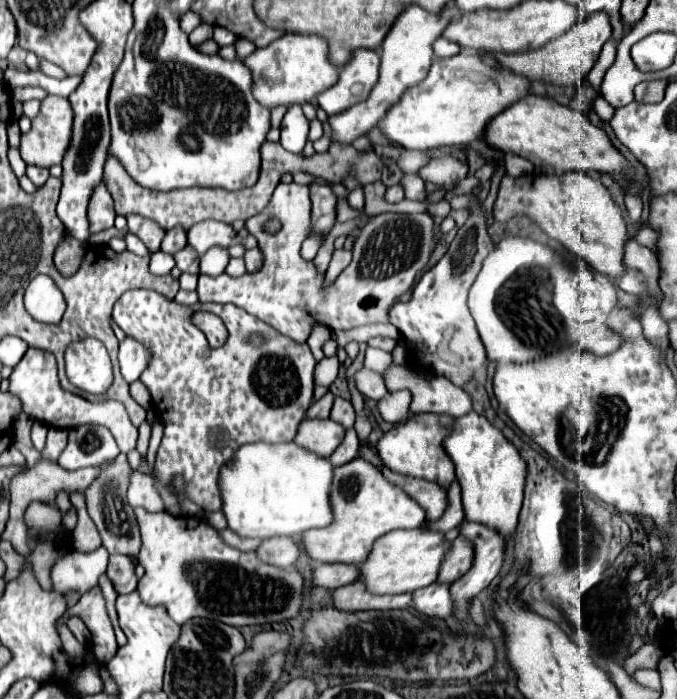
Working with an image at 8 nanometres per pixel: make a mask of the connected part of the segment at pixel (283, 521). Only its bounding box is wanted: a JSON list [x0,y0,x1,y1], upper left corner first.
[220,442,332,538]

